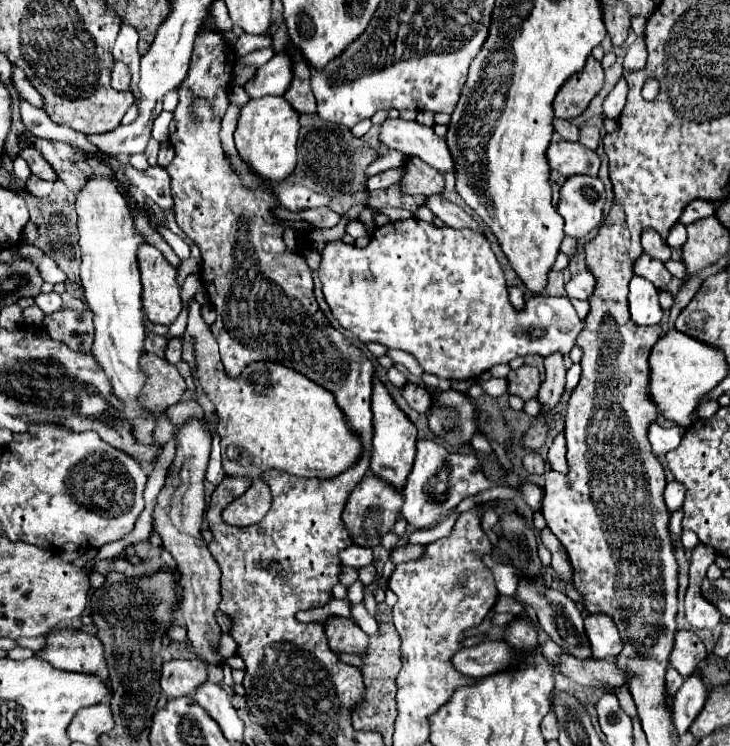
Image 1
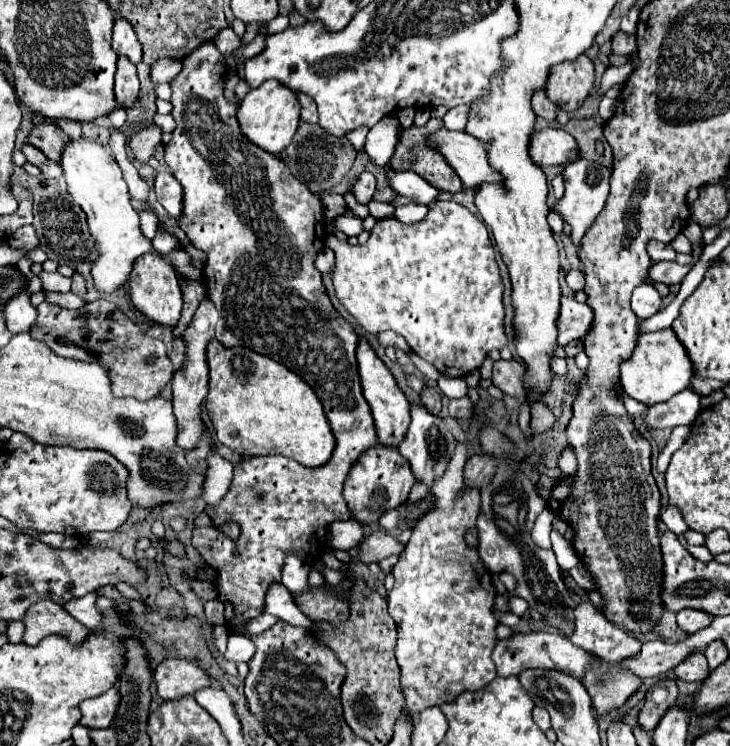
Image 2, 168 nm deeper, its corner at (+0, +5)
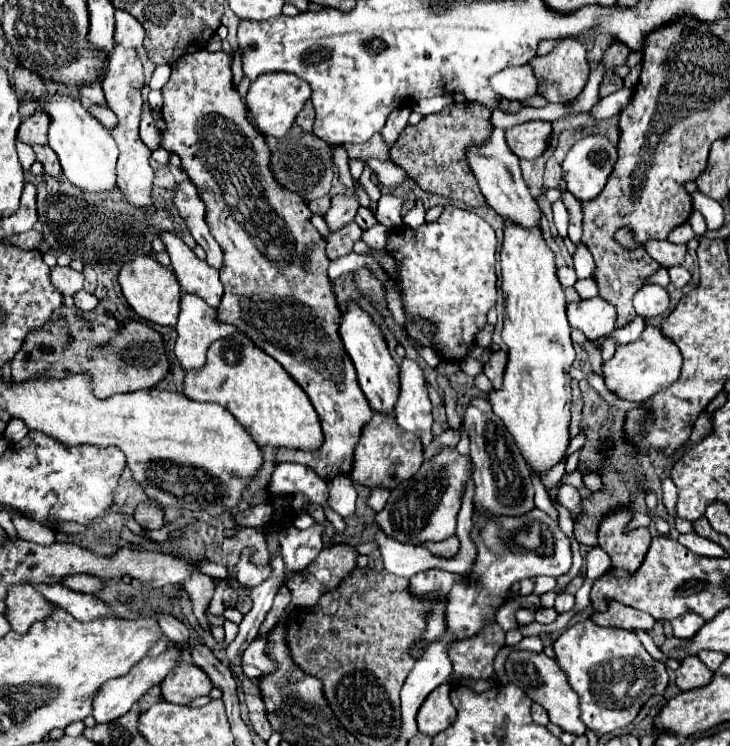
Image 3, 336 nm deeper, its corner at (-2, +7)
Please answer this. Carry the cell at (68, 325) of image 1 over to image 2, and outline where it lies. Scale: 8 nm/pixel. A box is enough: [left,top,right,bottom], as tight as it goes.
[31,298,173,400]

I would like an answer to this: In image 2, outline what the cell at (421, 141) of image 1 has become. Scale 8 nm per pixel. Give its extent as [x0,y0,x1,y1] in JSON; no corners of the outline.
[431,128,503,190]

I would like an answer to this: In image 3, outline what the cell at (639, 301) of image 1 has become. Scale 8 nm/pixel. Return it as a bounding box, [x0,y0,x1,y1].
[633,284,669,318]

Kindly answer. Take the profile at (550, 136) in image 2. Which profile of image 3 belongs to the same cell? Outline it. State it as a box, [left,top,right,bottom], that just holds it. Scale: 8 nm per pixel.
[505,122,551,160]

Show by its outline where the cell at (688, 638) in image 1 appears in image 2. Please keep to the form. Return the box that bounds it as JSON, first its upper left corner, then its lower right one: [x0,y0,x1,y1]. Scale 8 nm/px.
[675,654,709,682]

